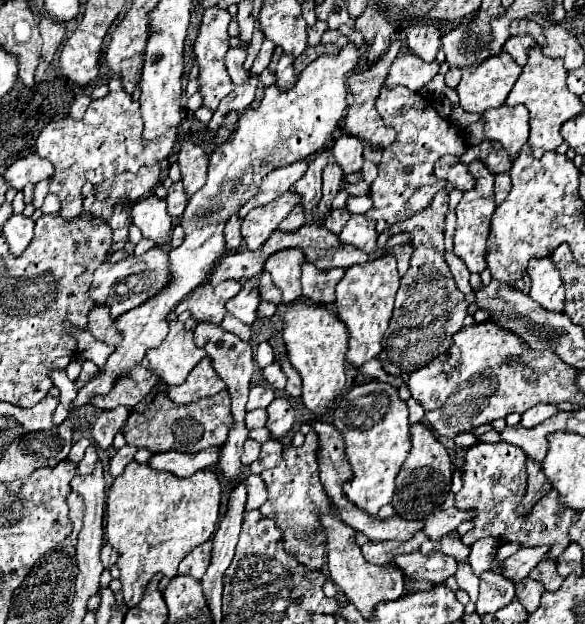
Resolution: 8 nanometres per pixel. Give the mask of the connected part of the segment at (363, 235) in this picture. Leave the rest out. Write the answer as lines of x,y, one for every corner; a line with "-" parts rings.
351,214
351,218
347,220
343,232
339,234
339,238
345,244
361,248
363,252
373,252
377,248
375,224
373,224
373,220
365,218
363,214

